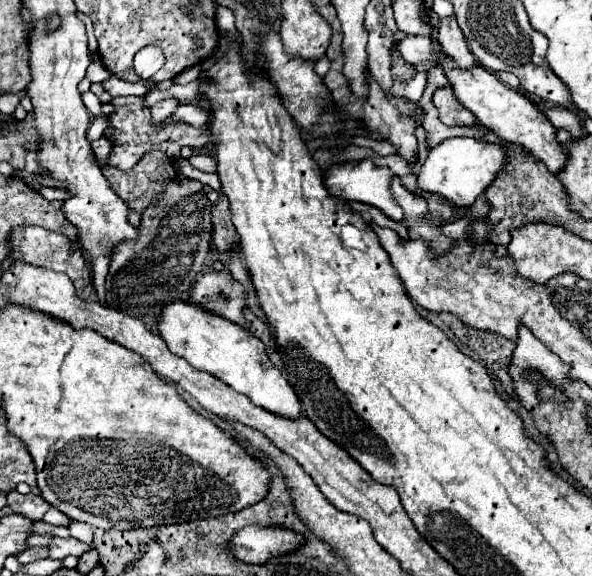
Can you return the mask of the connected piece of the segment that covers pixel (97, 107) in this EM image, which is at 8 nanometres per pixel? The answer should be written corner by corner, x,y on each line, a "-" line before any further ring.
87,91
87,93
83,93
81,95
83,97
83,103
85,103
85,107
97,117
99,113
101,113
101,101
99,101
99,97
95,95
95,93
91,93
91,91

